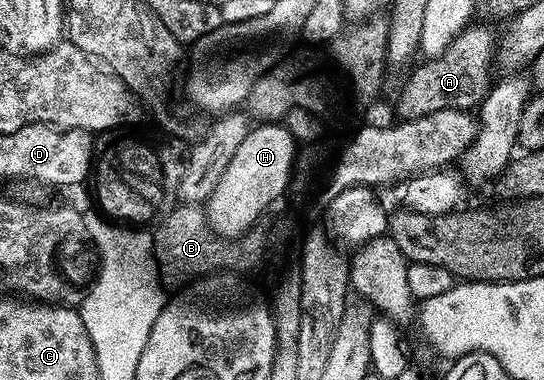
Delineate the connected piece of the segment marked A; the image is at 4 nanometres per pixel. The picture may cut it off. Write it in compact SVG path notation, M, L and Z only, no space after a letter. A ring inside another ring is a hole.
M471 23L450 46L448 46L439 57L425 60L423 63L415 64L410 71L410 78L406 81L400 96L397 98L398 109L403 118L423 117L436 111L445 109L465 109L474 111L481 106L482 101L490 93L490 86L494 73L494 33L486 25Z

